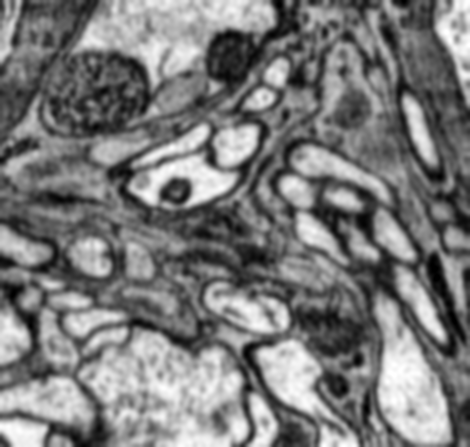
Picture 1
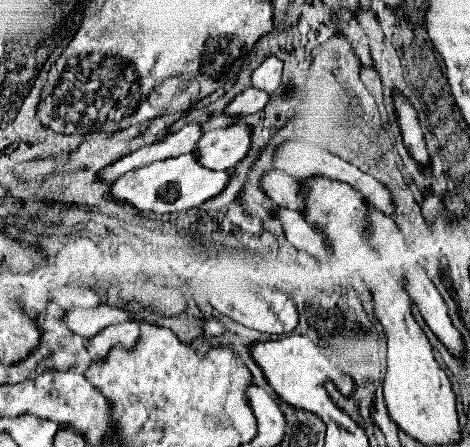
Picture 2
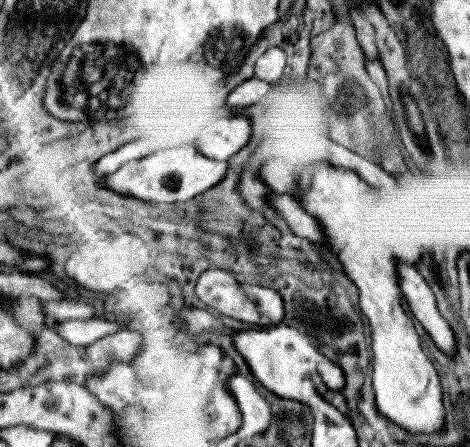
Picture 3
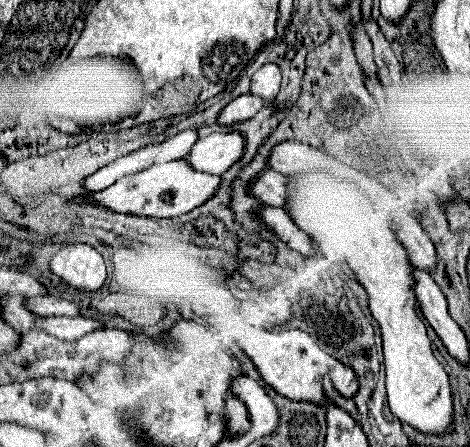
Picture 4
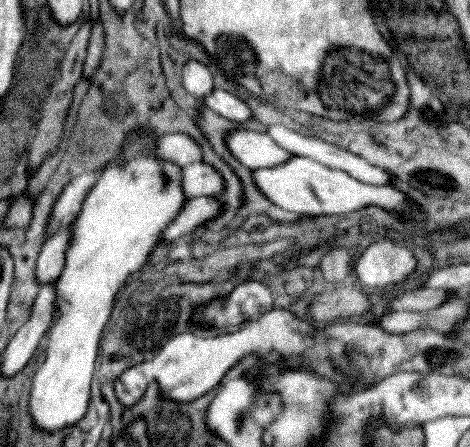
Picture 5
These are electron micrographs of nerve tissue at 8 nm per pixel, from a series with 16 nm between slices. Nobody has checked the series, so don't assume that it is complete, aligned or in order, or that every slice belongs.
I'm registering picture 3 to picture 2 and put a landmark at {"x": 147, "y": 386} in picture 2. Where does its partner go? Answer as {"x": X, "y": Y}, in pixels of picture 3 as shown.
{"x": 144, "y": 396}

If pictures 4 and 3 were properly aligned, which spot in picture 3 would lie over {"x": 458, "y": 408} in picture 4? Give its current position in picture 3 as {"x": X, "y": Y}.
{"x": 447, "y": 404}

